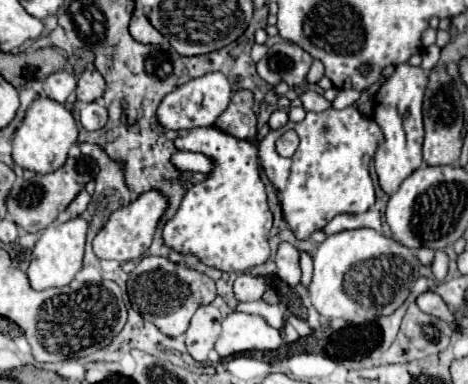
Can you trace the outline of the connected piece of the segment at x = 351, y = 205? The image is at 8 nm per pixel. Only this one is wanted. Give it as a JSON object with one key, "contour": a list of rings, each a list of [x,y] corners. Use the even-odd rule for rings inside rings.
{"contour":[[[355,106],[343,108],[343,110],[323,110],[323,112],[307,112],[307,118],[299,124],[289,122],[279,130],[271,130],[261,142],[259,142],[259,160],[263,164],[263,170],[271,184],[279,192],[279,202],[283,208],[283,218],[287,220],[289,228],[295,232],[299,240],[309,238],[313,230],[321,230],[335,214],[349,212],[359,214],[369,210],[375,204],[375,188],[369,174],[369,162],[377,150],[377,144],[381,142],[381,128],[375,124],[375,120],[365,118],[361,112],[357,112]],[[287,130],[295,130],[299,136],[299,148],[291,158],[283,158],[275,150],[275,142],[279,136],[283,136]]]}

